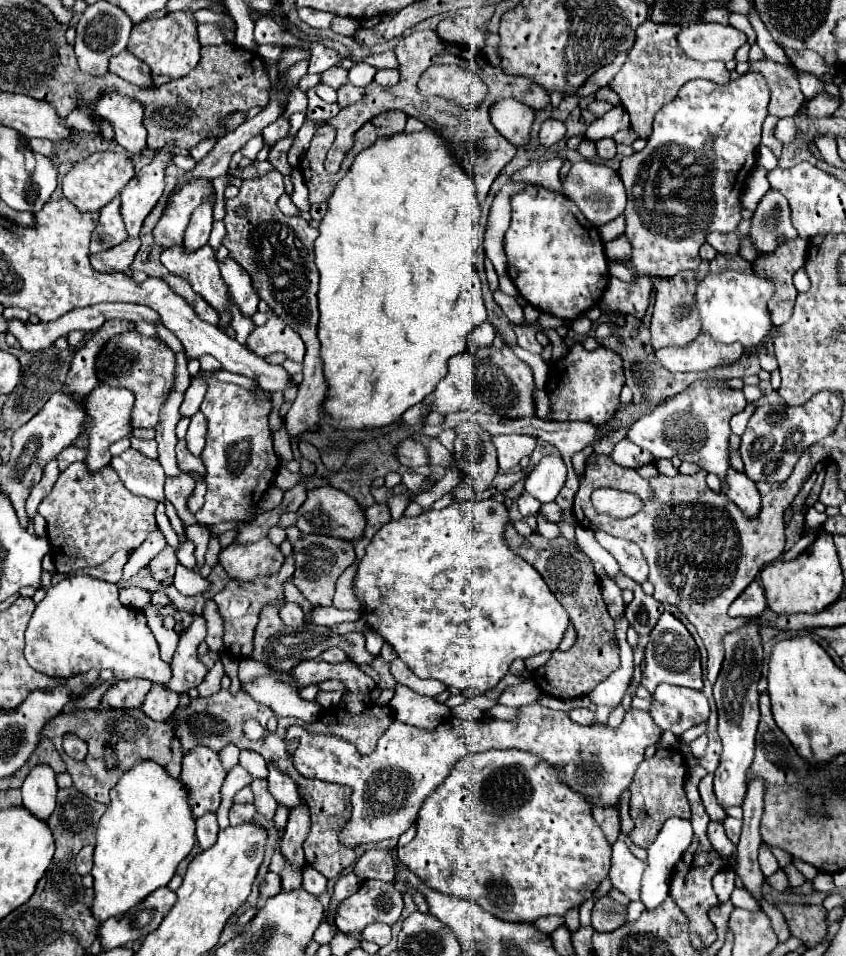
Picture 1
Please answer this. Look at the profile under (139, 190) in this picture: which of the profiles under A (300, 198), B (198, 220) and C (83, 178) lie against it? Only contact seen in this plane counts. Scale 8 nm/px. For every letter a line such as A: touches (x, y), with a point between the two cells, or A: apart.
A: apart
B: apart
C: touches (126, 183)

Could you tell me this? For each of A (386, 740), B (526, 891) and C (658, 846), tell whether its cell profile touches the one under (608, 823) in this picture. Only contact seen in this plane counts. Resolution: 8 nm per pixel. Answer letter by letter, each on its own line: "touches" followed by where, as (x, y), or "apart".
A: touches (605, 805)
B: touches (599, 826)
C: apart

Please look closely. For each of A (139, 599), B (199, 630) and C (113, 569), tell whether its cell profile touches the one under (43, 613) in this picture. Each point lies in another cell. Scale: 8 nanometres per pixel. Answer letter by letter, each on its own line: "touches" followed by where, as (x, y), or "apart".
A: touches (123, 604)
B: touches (169, 675)
C: touches (107, 581)

